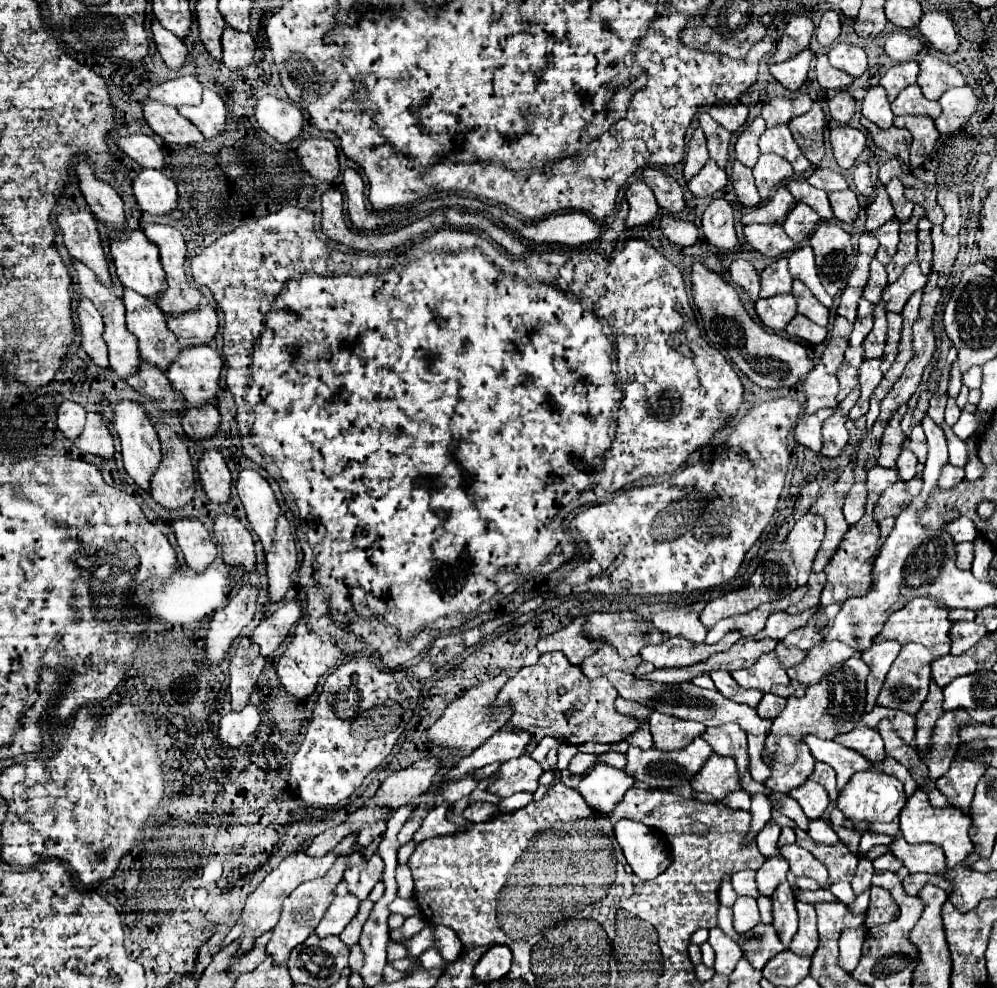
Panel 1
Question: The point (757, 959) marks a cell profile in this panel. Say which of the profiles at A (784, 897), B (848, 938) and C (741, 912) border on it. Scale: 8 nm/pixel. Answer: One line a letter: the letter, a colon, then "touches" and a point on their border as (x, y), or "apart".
A: touches (778, 936)
B: apart
C: touches (751, 929)

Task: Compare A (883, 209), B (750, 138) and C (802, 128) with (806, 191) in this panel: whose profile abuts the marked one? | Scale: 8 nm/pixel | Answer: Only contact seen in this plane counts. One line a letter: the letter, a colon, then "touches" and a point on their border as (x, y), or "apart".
A: apart
B: apart
C: apart

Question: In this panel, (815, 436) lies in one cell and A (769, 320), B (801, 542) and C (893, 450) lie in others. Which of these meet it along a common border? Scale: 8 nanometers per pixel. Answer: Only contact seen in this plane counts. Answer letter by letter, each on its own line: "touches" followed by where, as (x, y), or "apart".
A: apart
B: apart
C: apart

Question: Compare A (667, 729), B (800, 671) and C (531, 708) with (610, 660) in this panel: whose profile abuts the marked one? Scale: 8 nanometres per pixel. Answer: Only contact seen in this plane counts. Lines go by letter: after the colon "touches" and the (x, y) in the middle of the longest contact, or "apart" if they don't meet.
A: apart
B: apart
C: touches (588, 676)

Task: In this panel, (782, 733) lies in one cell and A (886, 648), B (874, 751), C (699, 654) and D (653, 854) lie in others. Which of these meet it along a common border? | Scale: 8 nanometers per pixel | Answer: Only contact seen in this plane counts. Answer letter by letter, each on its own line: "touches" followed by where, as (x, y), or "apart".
A: touches (866, 682)
B: touches (845, 732)
C: apart
D: apart

